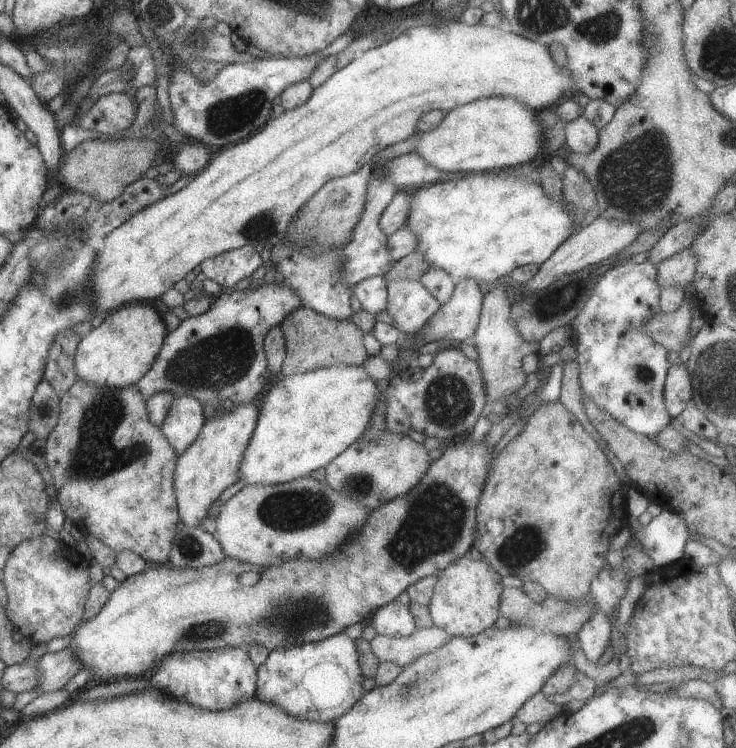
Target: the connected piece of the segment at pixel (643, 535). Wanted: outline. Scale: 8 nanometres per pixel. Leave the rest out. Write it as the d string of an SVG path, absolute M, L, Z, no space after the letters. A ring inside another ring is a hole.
M667 507L647 526L634 520L630 528L634 528L631 529L633 536L641 542L656 568L685 558L685 546L690 534L682 513Z

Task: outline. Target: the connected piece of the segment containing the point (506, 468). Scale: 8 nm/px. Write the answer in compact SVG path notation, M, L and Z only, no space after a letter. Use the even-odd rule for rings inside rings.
M559 400L540 403L525 424L526 428L493 459L477 506L477 531L473 546L482 553L484 561L490 564L501 577L518 576L524 583L534 581L541 584L550 597L559 601L582 603L585 597L591 594L592 579L607 566L607 552L610 548L610 541L624 527L626 508L624 508L624 512L618 512L618 514L612 510L612 496L617 491L623 491L624 488L614 467L612 467L612 463L610 463L598 442L582 427L582 423L574 416L574 413L569 411ZM498 522L504 526L501 532L488 528L488 524L498 524Z

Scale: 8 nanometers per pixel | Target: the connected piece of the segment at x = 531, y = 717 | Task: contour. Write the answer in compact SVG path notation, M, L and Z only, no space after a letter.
M540 691L522 704L517 710L515 717L525 725L538 722L538 724L544 726L558 715L564 715L563 708L556 703L552 703L548 700L548 697Z

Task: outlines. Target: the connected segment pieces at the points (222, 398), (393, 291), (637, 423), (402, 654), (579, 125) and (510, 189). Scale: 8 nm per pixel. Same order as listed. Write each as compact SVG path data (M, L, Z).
M264 283L257 289L227 290L211 302L210 308L201 315L185 318L180 326L168 332L152 368L137 382L140 394L147 401L153 394L172 393L176 397L189 396L204 405L220 406L230 400L236 406L258 403L275 376L269 369L265 353L265 336L295 310L303 306L300 296L286 283Z
M395 280L387 283L387 312L402 334L420 331L441 304L419 281Z
M631 261L607 266L601 279L592 288L583 309L573 320L572 343L578 351L579 379L583 392L588 394L603 411L635 433L656 437L672 423L664 400L665 380L671 367L664 345L658 344L643 331L643 324L652 315L660 313L661 288L657 281L657 266L650 261L640 264Z
M432 625L430 628L418 629L409 637L377 634L369 643L381 661L390 661L405 667L419 656L442 648L452 637L443 628Z
M582 114L576 120L566 123L565 137L572 152L583 155L597 147L599 129Z
M488 171L413 190L406 189L406 192L410 192L411 212L405 226L417 236L416 251L431 267L448 272L456 284L464 279L475 280L479 285L508 279L508 274L515 268L534 263L541 265L577 230L564 200L551 199L540 183L523 177L504 177L499 172Z

